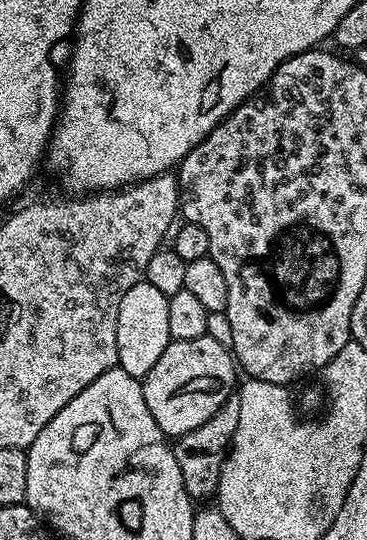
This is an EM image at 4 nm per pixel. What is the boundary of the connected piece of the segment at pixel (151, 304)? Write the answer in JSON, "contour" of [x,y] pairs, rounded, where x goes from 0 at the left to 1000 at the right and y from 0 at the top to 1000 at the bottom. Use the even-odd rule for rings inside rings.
{"contour":[[[395,520],[360,528],[327,557],[316,587],[316,646],[322,678],[338,683],[362,702],[379,706],[436,669],[436,654],[469,633],[458,617],[458,550],[425,535],[425,528]]]}

